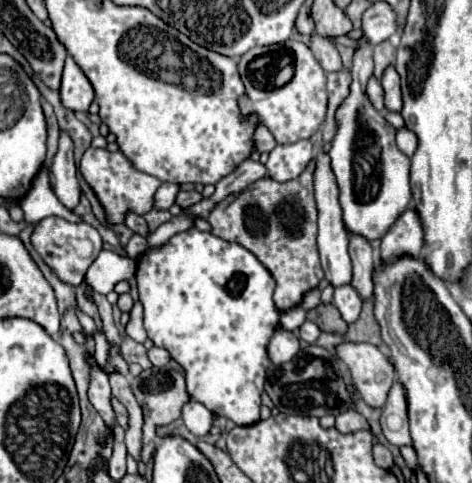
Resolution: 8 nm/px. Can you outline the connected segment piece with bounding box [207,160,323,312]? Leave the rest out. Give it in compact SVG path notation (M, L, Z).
M311 160L299 178L277 182L269 176L253 182L247 190L227 196L209 212L211 234L237 242L247 248L275 278L275 306L287 312L301 304L303 296L317 288L323 270L317 254L317 204L313 192L313 174L317 162Z

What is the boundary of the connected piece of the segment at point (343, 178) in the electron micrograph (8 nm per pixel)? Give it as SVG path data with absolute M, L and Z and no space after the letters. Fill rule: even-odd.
M361 38L361 46L355 50L353 58L353 68L351 68L351 86L349 86L349 96L339 104L335 112L335 124L337 132L331 142L329 158L331 158L331 170L337 178L339 184L339 200L343 208L343 222L349 232L361 234L367 240L381 238L389 226L395 222L395 218L411 204L411 184L409 184L409 168L411 160L397 148L395 144L395 128L383 118L381 112L377 112L367 96L367 82L373 76L373 58L371 58L371 44Z

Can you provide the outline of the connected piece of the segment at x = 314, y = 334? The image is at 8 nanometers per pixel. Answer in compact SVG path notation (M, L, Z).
M309 320L299 328L299 336L301 336L307 344L315 344L315 340L319 338L319 334L321 334L319 326L315 326L315 324L309 322Z

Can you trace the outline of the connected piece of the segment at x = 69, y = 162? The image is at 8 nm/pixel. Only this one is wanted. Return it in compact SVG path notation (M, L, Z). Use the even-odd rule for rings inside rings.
M61 132L59 150L53 158L51 172L53 172L53 184L59 202L65 208L73 210L81 200L81 188L77 180L77 166L73 162L73 142L65 132Z

